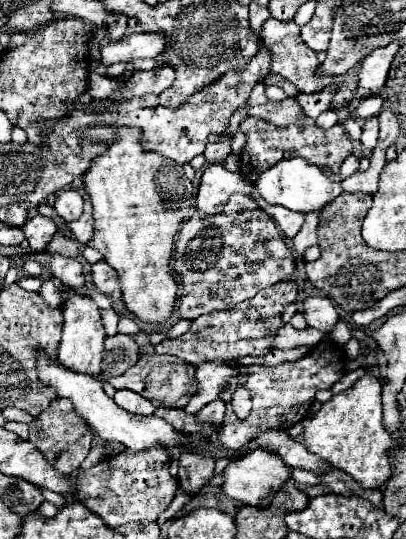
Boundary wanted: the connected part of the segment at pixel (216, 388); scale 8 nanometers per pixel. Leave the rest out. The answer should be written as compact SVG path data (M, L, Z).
M203 363L197 367L197 381L199 381L199 393L195 397L189 399L189 403L183 407L189 415L195 415L197 411L201 411L207 403L215 401L225 383L233 377L241 373L241 365L223 365L223 363Z

